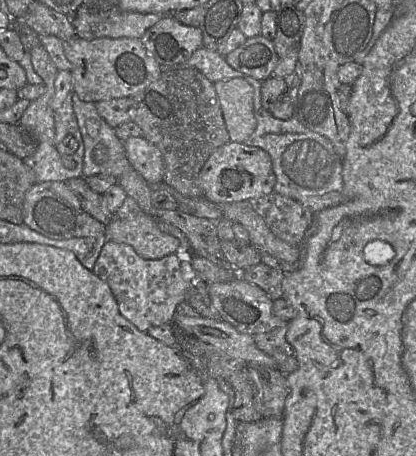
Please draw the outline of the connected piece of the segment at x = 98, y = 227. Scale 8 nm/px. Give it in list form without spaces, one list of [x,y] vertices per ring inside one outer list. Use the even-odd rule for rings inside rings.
[[[46,181],[34,184],[25,194],[23,223],[51,239],[95,237],[105,235],[106,225],[85,212],[79,199],[64,181]]]

